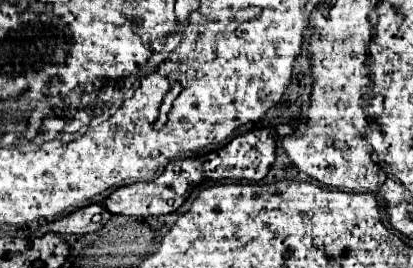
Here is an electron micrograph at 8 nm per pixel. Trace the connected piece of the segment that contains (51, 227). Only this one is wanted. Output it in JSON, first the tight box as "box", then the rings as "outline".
{"box":[42,203,114,235],"outline":[[[94,203],[94,205],[88,205],[84,209],[78,209],[70,215],[64,215],[62,219],[58,221],[52,221],[52,223],[46,223],[42,227],[42,233],[48,233],[48,231],[54,231],[54,233],[60,233],[60,235],[70,235],[70,233],[92,233],[92,231],[98,231],[102,229],[102,225],[112,219],[114,215],[108,213],[108,209],[102,207],[102,203]]]}

